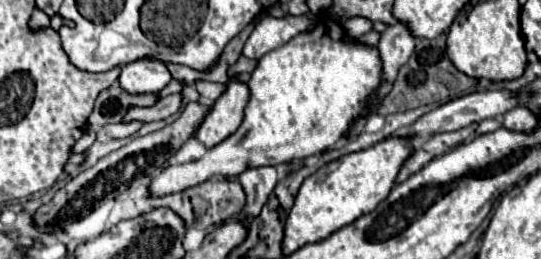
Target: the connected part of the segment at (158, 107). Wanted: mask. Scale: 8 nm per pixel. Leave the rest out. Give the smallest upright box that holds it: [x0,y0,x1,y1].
[123,94,183,122]

